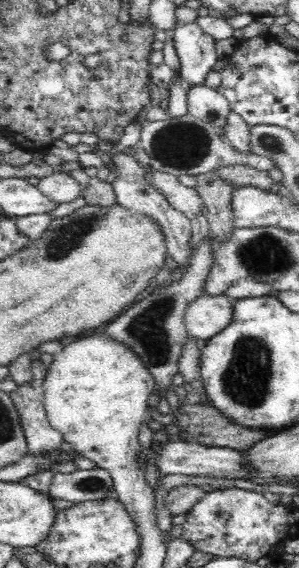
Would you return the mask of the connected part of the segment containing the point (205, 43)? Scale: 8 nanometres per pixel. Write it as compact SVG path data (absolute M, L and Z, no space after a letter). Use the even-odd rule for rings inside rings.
M195 23L179 24L174 33L174 44L180 61L180 75L183 83L186 87L191 84L203 84L207 73L212 70L213 65L219 59L215 54L216 40L211 35L201 31L201 28Z

